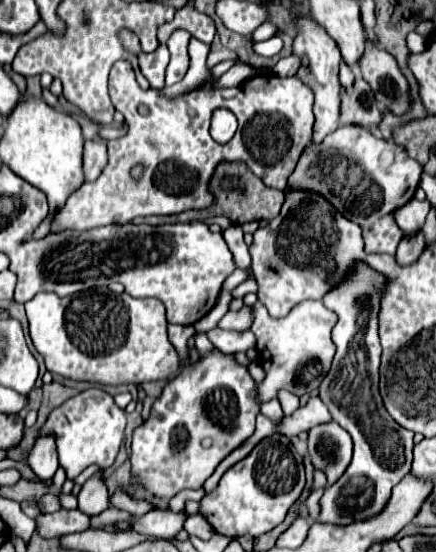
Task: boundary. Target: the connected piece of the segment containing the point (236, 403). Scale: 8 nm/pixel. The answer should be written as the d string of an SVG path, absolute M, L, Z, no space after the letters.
M169 324L169 340L179 350L183 358L185 370L173 378L163 394L155 400L151 416L133 432L131 442L131 482L133 488L143 488L155 498L169 500L177 492L193 488L203 488L205 480L217 468L217 464L231 454L237 446L241 446L255 430L255 416L259 414L259 406L255 400L255 380L249 376L245 366L239 366L233 356L221 354L219 350L201 358L195 366L187 364L187 338L195 334L193 326L173 326Z

